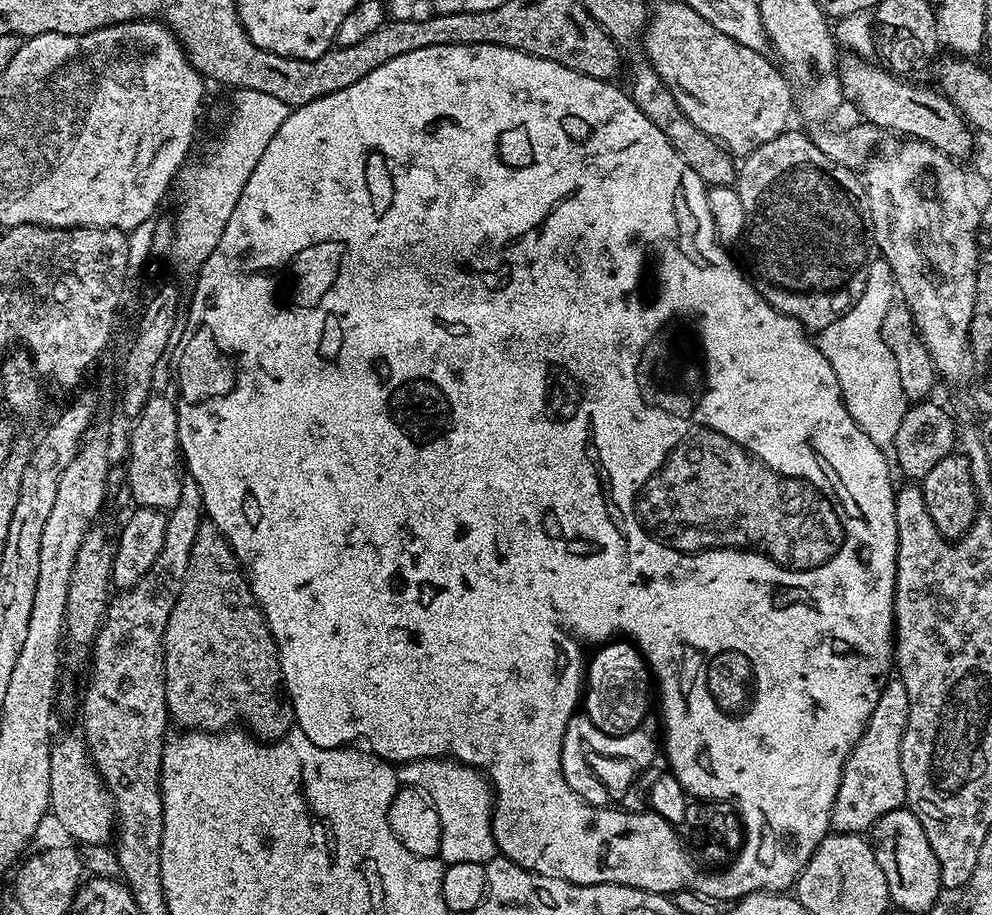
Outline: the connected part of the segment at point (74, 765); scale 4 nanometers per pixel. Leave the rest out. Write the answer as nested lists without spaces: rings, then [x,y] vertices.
[[[79,735],[64,736],[55,741],[50,754],[50,805],[51,815],[56,815],[56,820],[76,840],[84,840],[85,845],[102,844],[107,845],[114,836],[114,809],[112,796],[92,762],[92,756],[88,752],[88,746]]]

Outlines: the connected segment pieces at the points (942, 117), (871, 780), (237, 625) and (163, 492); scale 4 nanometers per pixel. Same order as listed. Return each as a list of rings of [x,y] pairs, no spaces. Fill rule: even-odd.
[[[844,54],[839,57],[838,71],[841,80],[841,90],[843,99],[849,104],[852,103],[858,111],[861,112],[863,119],[877,127],[889,132],[901,132],[901,137],[922,140],[925,144],[934,146],[942,150],[947,156],[953,158],[971,157],[973,153],[974,132],[967,120],[957,112],[952,101],[944,95],[943,91],[935,87],[923,88],[925,85],[920,82],[913,82],[903,79],[883,67],[875,68],[874,65],[868,64],[865,57],[855,54]]]
[[[899,678],[889,679],[888,685],[870,714],[862,738],[852,747],[852,753],[844,763],[842,782],[832,807],[831,827],[836,832],[867,833],[890,810],[905,807],[906,778],[902,774],[900,743],[906,734],[906,722],[910,714],[910,698],[906,698],[906,686]]]
[[[201,522],[198,526],[198,534],[190,550],[190,566],[186,566],[178,602],[174,602],[170,622],[166,622],[164,677],[169,717],[175,723],[177,720],[184,724],[180,726],[185,729],[215,734],[240,725],[261,742],[281,740],[287,732],[293,731],[292,705],[282,699],[276,640],[270,634],[260,603],[254,598],[242,561],[228,545],[228,539],[211,522]]]
[[[149,395],[146,406],[135,417],[132,437],[128,440],[128,492],[136,499],[135,503],[142,508],[175,509],[178,498],[182,494],[182,457],[178,442],[178,418],[175,403],[164,396]]]

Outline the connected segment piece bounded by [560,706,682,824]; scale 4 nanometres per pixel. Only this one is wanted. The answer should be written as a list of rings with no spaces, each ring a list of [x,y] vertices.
[[[578,706],[570,714],[570,722],[562,730],[562,747],[561,747],[561,759],[562,759],[562,773],[561,780],[564,780],[565,788],[572,791],[573,797],[577,800],[583,800],[585,805],[590,808],[614,811],[618,814],[622,814],[622,818],[631,818],[634,812],[642,812],[642,814],[652,814],[652,817],[656,817],[656,814],[666,808],[670,812],[670,824],[678,824],[680,822],[680,814],[682,814],[682,798],[680,798],[680,792],[674,784],[674,770],[650,770],[646,776],[642,776],[642,780],[638,782],[638,786],[624,786],[620,790],[614,790],[612,786],[608,786],[604,782],[604,776],[599,774],[587,774],[588,776],[580,776],[580,764],[582,768],[582,753],[579,750],[578,742],[580,741],[580,730],[586,732],[588,726],[582,726],[586,724],[588,720],[584,718],[582,710]]]

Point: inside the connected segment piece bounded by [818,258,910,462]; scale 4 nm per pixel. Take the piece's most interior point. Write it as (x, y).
(867, 375)

